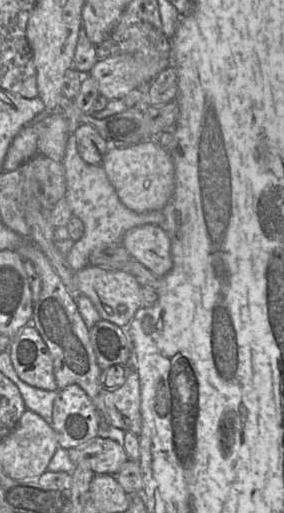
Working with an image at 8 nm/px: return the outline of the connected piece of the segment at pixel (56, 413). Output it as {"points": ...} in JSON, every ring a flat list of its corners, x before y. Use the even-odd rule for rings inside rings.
{"points":[[76,384,58,392,52,417,58,444,67,450,94,439,101,430,101,414,86,392]]}

